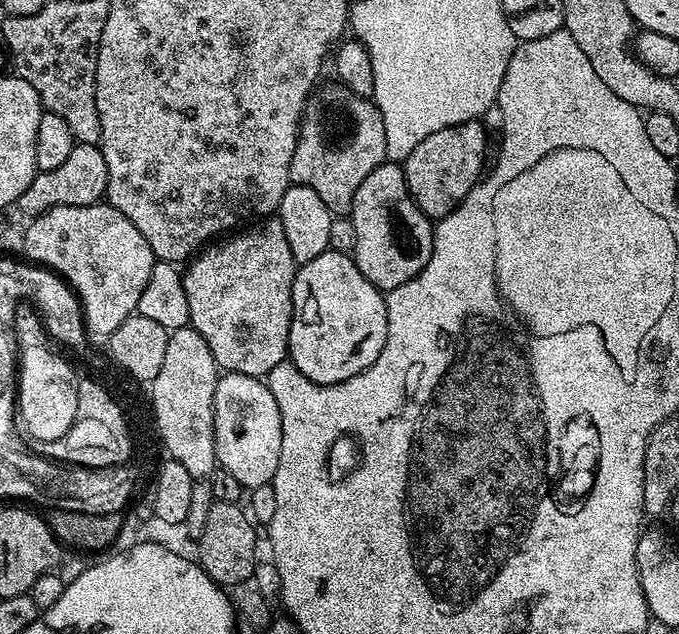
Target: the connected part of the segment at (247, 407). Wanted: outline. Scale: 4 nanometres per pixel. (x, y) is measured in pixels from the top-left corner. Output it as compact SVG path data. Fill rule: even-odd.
M224 372L217 379L214 390L214 442L217 465L234 474L244 489L251 490L272 482L278 470L278 454L282 454L282 418L278 414L274 394L270 394L267 383L261 377Z

